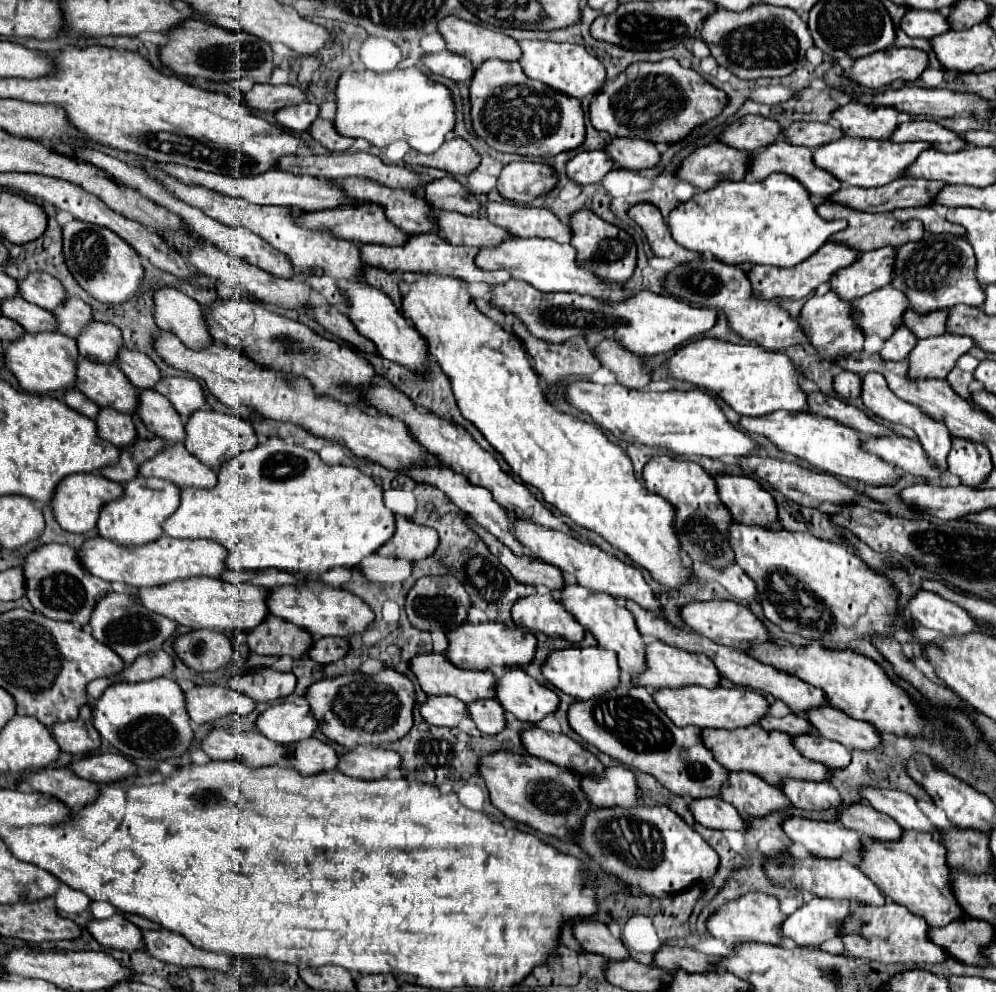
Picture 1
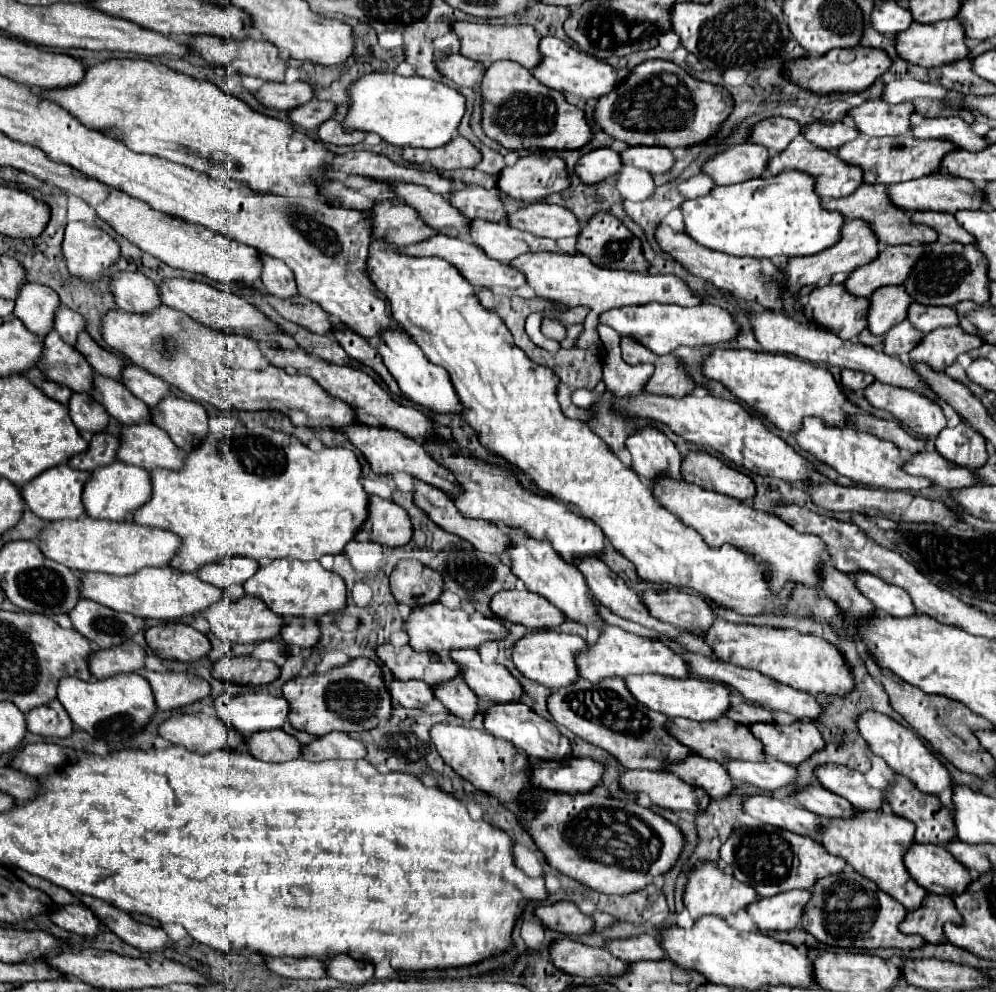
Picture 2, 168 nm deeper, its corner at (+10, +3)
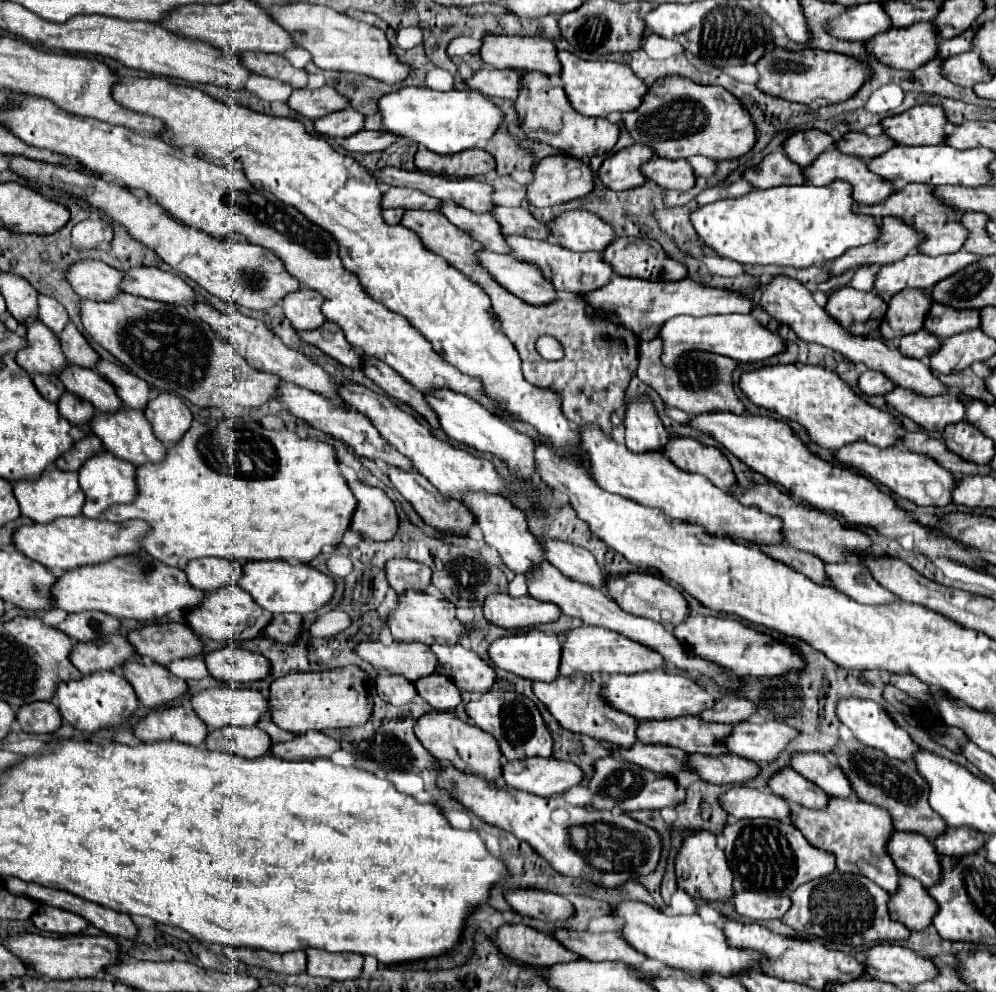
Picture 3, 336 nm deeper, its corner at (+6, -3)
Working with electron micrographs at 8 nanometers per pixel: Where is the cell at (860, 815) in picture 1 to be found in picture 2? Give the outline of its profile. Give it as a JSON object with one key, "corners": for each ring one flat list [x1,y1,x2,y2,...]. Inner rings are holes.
{"corners":[[808,785,804,789,798,789,794,793,794,797,804,809,812,811,814,815,818,815,822,819,824,817,850,817,852,815,852,805,844,797,830,793,822,785]]}

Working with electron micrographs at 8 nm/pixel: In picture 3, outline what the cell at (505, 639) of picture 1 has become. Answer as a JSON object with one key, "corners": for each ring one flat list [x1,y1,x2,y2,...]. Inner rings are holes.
{"corners":[[406,591,400,595,400,601,396,609,388,617,388,627,396,641,402,643,424,643,424,645,458,645,462,635,470,633,470,627,466,627,456,617,456,607,450,601,440,601,428,593,422,591]]}

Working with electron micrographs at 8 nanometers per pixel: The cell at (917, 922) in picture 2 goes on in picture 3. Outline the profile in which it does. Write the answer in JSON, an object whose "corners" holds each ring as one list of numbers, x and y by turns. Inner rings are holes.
{"corners":[[902,875,900,877,900,891,892,895,888,905,892,921,906,925,910,931,924,931,932,925,934,915,938,913,936,899,922,887,920,881]]}

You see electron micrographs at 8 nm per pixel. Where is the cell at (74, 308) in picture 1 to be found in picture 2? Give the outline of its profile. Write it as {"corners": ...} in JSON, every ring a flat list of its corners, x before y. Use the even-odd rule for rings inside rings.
{"corners":[[24,283,16,297,14,315,38,337,46,337,52,329,52,313,60,305,56,291,40,283]]}

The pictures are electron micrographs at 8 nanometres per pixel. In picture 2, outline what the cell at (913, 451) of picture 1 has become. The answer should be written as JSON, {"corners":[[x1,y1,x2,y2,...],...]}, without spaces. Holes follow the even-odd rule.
{"corners":[[924,451,924,453,918,453,910,459,906,459,904,469,908,469,908,473,912,473,912,475,928,477,934,485,950,489,950,491,974,487,980,483,978,475,972,469,950,463,944,457,940,457,940,453,936,453,936,451]]}

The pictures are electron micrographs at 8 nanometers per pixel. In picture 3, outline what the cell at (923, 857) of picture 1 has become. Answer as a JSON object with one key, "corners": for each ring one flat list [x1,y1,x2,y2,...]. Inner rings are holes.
{"corners":[[834,799,822,811,796,809,792,811,792,823,802,831,802,835,816,845,818,849,830,851,836,855,836,867,842,873,858,873,872,879,878,887,888,893,896,893,900,887,900,871,888,855,888,843,894,835,894,823,886,809,868,805,858,799]]}

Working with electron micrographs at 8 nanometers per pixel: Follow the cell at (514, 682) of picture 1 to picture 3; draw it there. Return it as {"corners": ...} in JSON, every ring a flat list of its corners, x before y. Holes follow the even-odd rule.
{"corners":[[432,645,432,651,438,657,438,671,446,671,460,691,488,693,496,683,496,671,474,651,464,649,462,645]]}

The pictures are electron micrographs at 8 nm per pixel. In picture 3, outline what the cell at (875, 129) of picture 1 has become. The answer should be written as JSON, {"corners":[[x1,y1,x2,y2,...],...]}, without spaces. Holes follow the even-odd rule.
{"corners":[[918,105,902,115,882,119,882,129,898,145,940,145,944,133,944,109,936,105]]}

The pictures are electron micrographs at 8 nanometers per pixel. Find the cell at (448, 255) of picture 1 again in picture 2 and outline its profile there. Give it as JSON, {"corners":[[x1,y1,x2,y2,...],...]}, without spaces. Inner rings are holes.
{"corners":[[436,235,432,237,432,241,424,241,420,245,412,245,412,247,404,247,400,249,402,253,408,253,408,255,418,255,418,257,440,257,448,263,452,263,472,285,476,287,508,287,508,289,518,289,526,283,526,277,522,271,518,271,516,267,512,267,510,263,504,263,504,261,496,261,496,259,490,259,476,243,472,241,462,241,462,239,452,239,452,237,446,237,446,235]]}

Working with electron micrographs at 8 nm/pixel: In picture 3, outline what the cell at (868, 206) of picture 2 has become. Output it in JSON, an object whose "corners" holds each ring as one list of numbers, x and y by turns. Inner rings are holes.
{"corners":[[908,183,902,189,894,191,884,203,878,205,856,205,856,211,862,211,862,215,872,215,876,219,882,219,886,215,890,217,898,217,904,219,904,223,908,223,912,229,920,231,924,235,918,251,926,253,926,255,944,255,944,253,952,253,952,251,960,251,964,241,966,241,966,229,958,223,958,215,954,209,946,207,944,203,940,203,934,195,932,195,932,187,928,185,920,185,920,183]]}

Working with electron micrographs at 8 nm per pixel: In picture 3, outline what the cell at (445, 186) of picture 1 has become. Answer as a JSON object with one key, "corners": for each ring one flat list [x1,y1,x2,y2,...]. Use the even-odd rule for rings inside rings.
{"corners":[[492,207,492,217,500,223,500,231,506,235,524,235,532,239,546,239,546,227,538,223,528,209,522,207]]}

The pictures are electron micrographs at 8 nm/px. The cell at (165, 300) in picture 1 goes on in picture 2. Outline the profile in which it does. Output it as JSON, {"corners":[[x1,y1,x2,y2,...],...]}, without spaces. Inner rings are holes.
{"corners":[[118,271,110,277,108,285,116,307,122,311,150,313,156,305,160,305,156,283,142,273]]}

